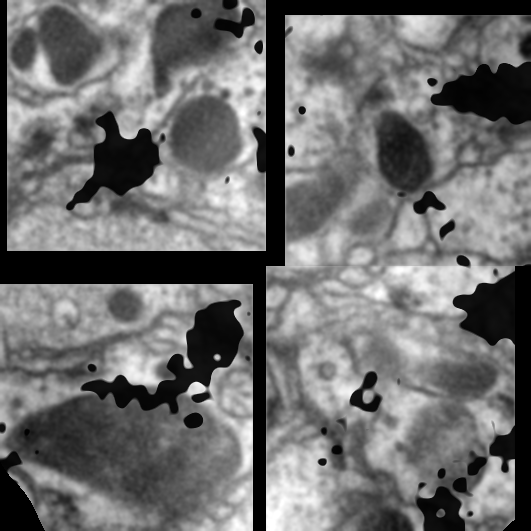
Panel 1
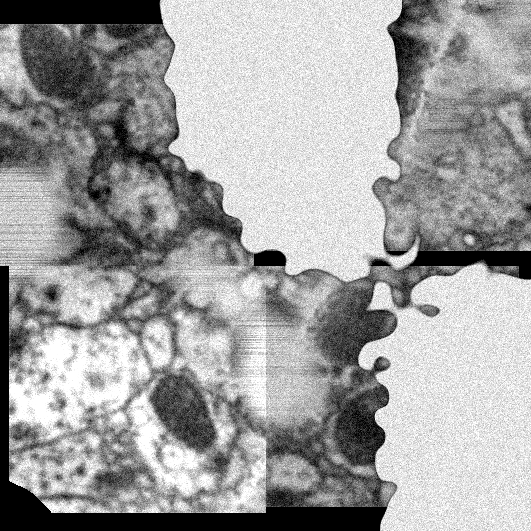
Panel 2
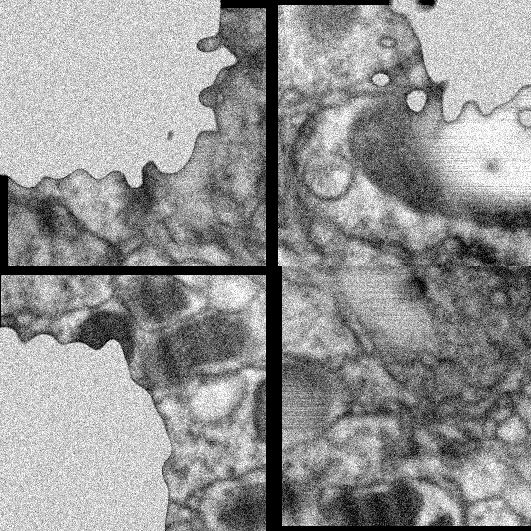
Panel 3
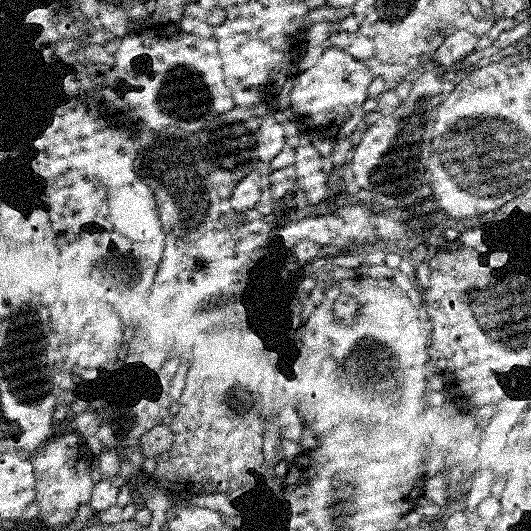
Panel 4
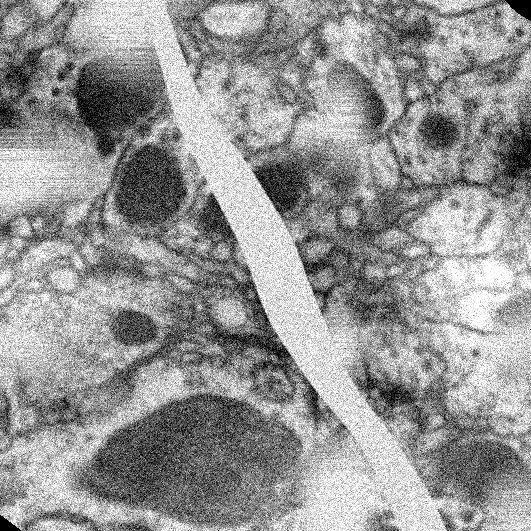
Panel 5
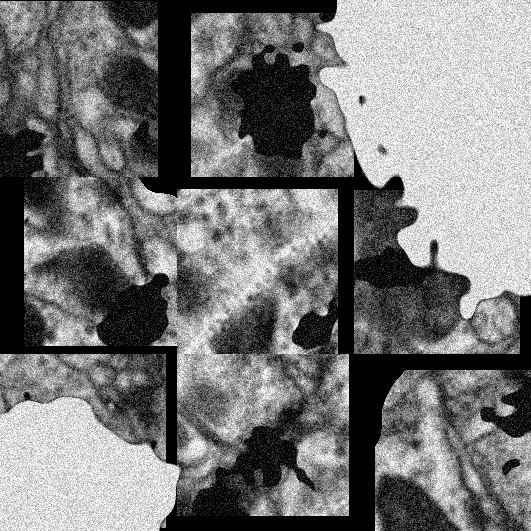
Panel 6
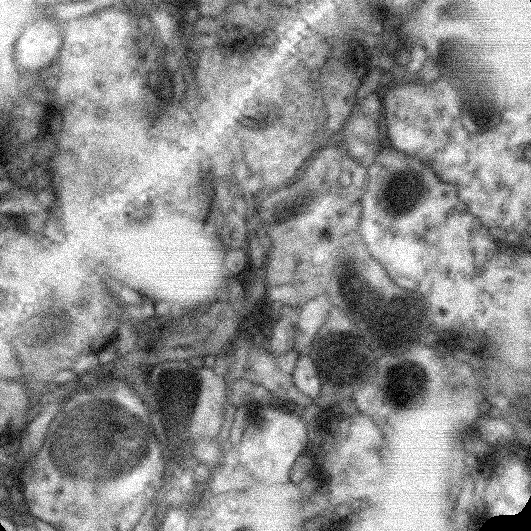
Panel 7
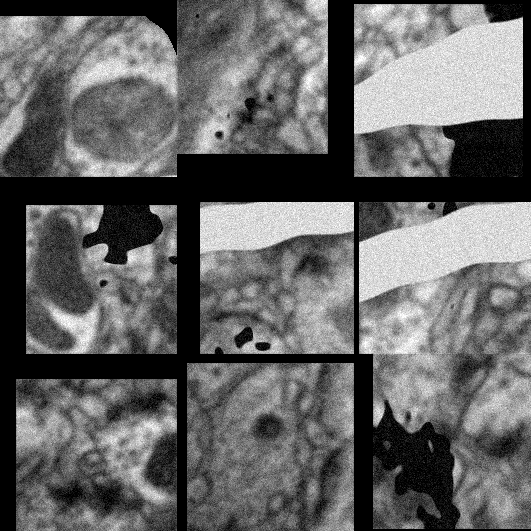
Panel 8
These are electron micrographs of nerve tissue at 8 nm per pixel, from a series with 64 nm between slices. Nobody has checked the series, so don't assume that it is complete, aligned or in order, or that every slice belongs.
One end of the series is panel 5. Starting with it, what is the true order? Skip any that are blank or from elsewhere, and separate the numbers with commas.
5, 2, 1, 6, 3, 8, 4, 7

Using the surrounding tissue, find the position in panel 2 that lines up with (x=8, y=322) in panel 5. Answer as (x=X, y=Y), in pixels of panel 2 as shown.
(x=525, y=203)

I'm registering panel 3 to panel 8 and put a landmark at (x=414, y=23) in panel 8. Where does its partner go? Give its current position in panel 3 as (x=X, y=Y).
(x=202, y=457)

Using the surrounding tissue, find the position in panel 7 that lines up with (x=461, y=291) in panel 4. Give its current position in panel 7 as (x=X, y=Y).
(x=70, y=307)

